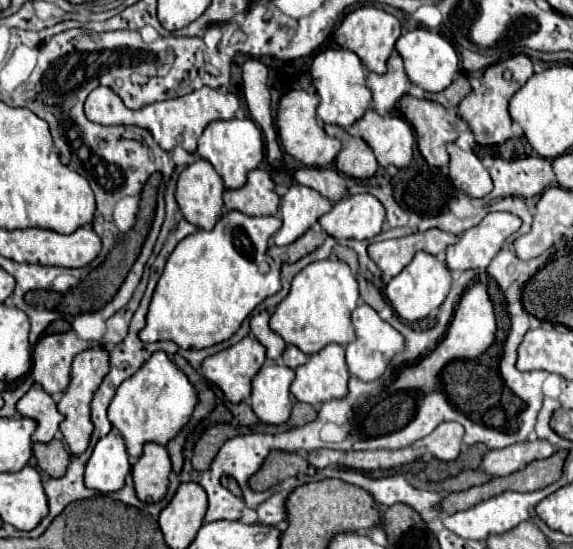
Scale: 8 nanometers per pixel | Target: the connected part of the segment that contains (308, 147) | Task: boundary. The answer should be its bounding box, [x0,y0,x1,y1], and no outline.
[277,91,341,167]

